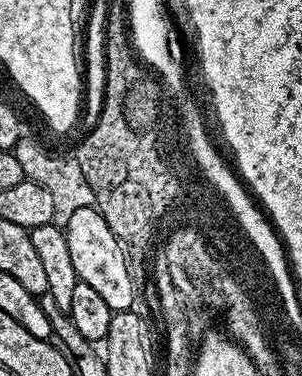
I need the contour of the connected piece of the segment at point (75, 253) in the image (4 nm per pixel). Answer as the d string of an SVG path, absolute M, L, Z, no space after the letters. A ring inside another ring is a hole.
M92 206L76 209L76 213L72 213L72 217L64 225L64 230L68 249L72 252L72 265L76 265L79 280L92 285L92 289L96 289L96 293L104 297L110 311L131 310L132 277L128 277L130 267L126 263L127 252L112 229L108 229L108 221L104 221L98 208Z

